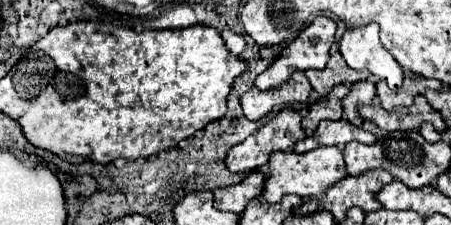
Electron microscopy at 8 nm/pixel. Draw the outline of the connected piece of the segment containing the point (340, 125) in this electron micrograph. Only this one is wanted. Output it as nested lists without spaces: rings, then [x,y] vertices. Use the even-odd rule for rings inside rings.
[[[321,121],[315,137],[307,137],[303,143],[303,151],[311,151],[317,145],[347,145],[349,141],[359,143],[375,143],[375,135],[367,133],[349,121]]]

